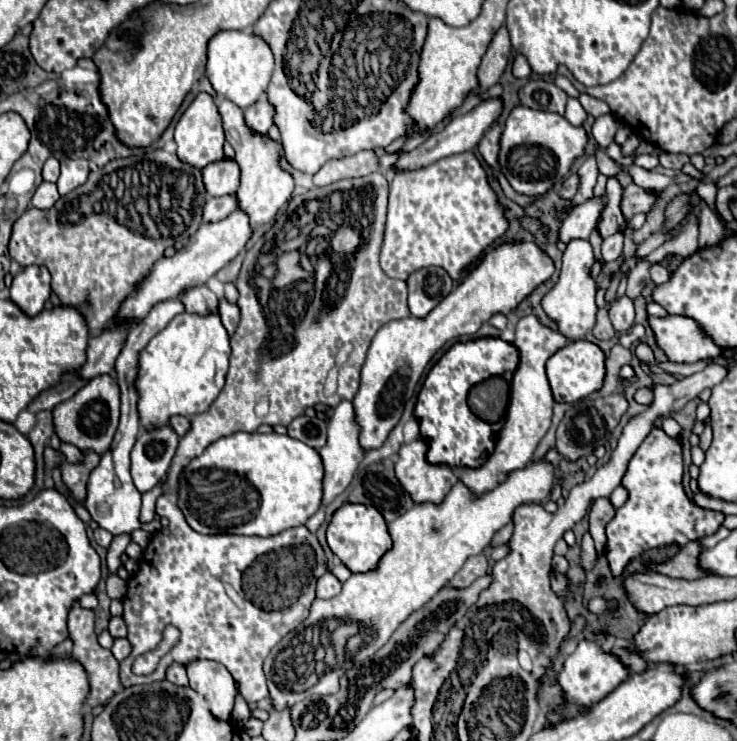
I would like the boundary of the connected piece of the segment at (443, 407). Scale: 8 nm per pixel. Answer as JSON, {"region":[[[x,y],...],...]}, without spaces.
{"region":[[[474,339],[456,343],[442,355],[442,359],[428,373],[414,407],[414,417],[420,425],[420,439],[428,445],[428,463],[448,465],[452,469],[476,469],[486,463],[486,457],[490,457],[496,445],[496,429],[470,413],[466,395],[472,385],[494,375],[510,381],[516,365],[518,349],[502,339]]]}

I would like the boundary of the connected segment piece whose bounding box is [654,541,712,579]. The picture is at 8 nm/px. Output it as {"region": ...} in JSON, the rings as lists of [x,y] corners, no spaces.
{"region":[[[690,541],[686,543],[686,547],[680,549],[680,553],[672,561],[656,565],[654,569],[668,577],[682,577],[682,579],[700,579],[704,575],[712,575],[712,573],[702,573],[702,569],[698,569],[698,553],[702,553],[702,549],[704,545],[700,541]]]}

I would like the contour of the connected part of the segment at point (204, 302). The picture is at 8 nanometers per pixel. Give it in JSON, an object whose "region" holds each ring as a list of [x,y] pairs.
{"region":[[[206,285],[186,289],[186,293],[182,293],[180,301],[188,313],[206,315],[206,313],[210,313],[210,311],[214,313],[218,309],[218,297]]]}

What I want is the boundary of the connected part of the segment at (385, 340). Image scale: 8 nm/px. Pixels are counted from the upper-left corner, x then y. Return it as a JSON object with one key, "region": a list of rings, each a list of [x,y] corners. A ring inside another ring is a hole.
{"region":[[[508,241],[488,249],[482,261],[446,295],[426,317],[406,317],[386,323],[368,349],[366,363],[362,367],[360,389],[354,397],[356,419],[362,427],[360,445],[368,449],[380,447],[394,425],[400,421],[404,403],[412,397],[428,361],[444,347],[446,341],[464,335],[476,335],[476,331],[488,323],[492,315],[508,315],[514,311],[532,291],[548,281],[554,273],[554,263],[548,253],[534,241]]]}

